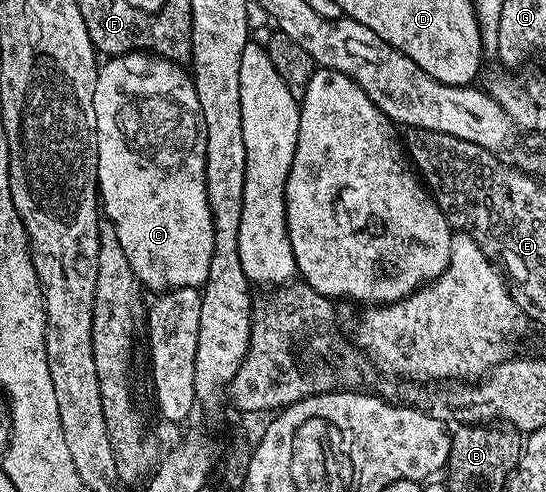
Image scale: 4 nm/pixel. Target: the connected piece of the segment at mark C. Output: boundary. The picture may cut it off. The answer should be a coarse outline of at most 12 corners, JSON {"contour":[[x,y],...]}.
{"contour":[[148,52],[97,69],[97,188],[153,294],[213,253],[205,142],[169,140],[193,77]]}

